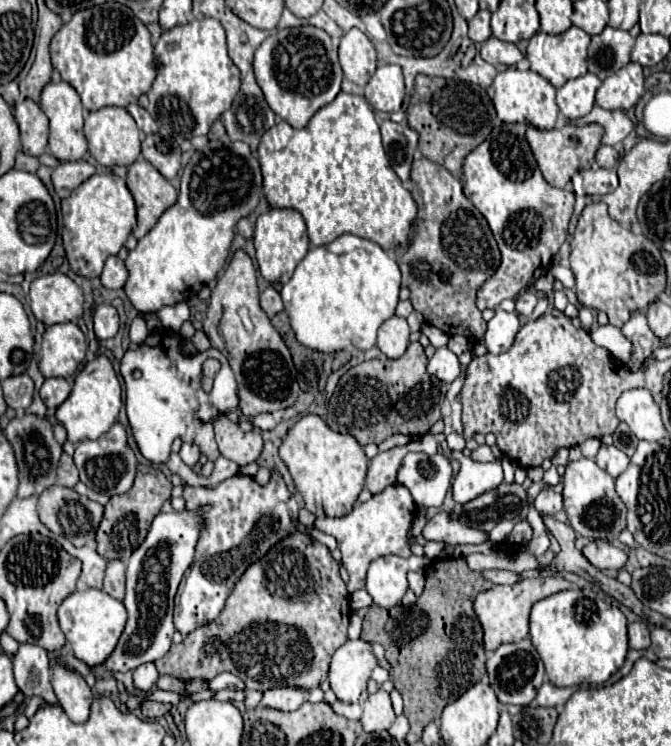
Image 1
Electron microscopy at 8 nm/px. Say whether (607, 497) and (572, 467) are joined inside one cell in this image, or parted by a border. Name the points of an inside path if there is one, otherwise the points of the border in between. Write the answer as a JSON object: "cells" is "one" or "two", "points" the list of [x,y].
{"cells":"one","points":[[608,496],[609,488],[592,477]]}

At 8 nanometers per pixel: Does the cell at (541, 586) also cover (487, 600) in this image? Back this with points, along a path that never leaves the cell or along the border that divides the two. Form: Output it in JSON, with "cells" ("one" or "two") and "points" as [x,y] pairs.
{"cells":"one","points":[[514,604]]}

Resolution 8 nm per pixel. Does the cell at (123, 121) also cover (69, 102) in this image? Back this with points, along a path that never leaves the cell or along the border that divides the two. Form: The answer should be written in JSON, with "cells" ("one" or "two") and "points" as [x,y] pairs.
{"cells":"two","points":[[86,112],[85,121],[83,122],[83,132],[87,139],[88,155]]}

